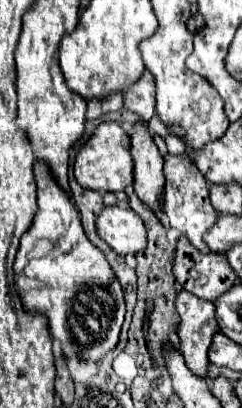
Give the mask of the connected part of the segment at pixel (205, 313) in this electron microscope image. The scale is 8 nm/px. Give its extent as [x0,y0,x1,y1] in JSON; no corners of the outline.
[176,290,218,376]

